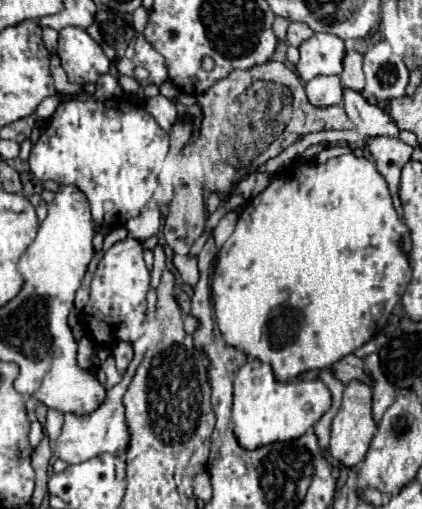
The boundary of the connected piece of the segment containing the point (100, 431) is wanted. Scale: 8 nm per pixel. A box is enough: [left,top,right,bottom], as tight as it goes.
[53,342,145,464]

